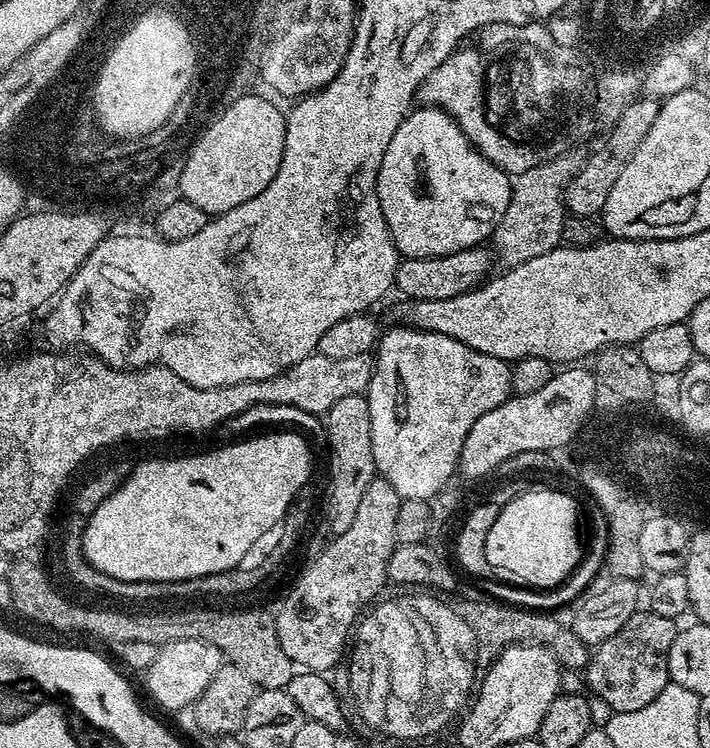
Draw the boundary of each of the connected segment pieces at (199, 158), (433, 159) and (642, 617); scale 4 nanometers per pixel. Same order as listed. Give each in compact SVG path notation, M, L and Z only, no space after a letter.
M259 94L255 100L240 99L239 106L234 106L230 110L230 114L225 114L222 122L214 125L214 131L209 133L209 136L204 141L201 141L200 148L196 148L192 152L192 161L186 165L185 193L188 196L192 196L194 203L201 205L198 210L202 210L209 218L220 216L223 212L234 210L234 206L242 206L242 202L250 202L250 198L258 198L258 194L262 194L262 190L266 190L266 186L270 186L270 182L274 182L274 174L278 174L278 166L282 162L282 154L284 153L284 136L288 129L288 122L282 108L280 112L279 106L271 104L267 99L272 101L264 94Z
M420 106L409 111L398 130L394 130L394 138L390 138L386 154L382 154L376 189L397 253L413 260L445 256L483 245L491 237L498 222L502 222L506 206L510 206L512 180L509 173L494 166L494 162L477 152L476 147L468 141L466 134L447 112L440 108Z
M638 610L618 634L595 645L586 667L587 691L602 703L609 704L612 712L642 710L642 706L650 706L670 682L668 655L670 642L674 642L677 631L677 621L662 618L662 614Z

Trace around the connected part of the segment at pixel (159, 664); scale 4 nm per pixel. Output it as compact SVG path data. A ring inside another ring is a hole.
M179 640L159 645L154 662L150 662L148 671L143 673L142 680L148 692L164 708L172 712L191 709L196 699L210 686L210 678L218 674L220 665L225 663L224 653L219 652L213 644L205 640Z

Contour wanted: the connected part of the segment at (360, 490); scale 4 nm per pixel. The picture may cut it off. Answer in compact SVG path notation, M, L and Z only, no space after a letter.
M361 394L342 398L334 402L328 412L323 413L324 432L328 435L328 524L333 533L339 534L350 530L354 523L354 510L358 510L358 502L362 502L362 494L366 494L366 486L377 479L378 473L374 462L374 442L370 434L370 406L367 395Z

